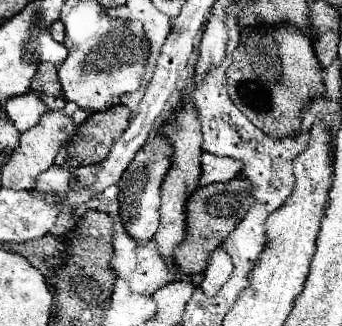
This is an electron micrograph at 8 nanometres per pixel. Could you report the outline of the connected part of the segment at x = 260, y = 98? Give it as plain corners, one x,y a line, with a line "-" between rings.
266,26
264,34
256,28
242,30
240,46
234,50
232,60
234,62
226,72
230,98
254,126
272,138
298,134
306,102
326,94
320,74
322,68
318,66
312,42
294,26

